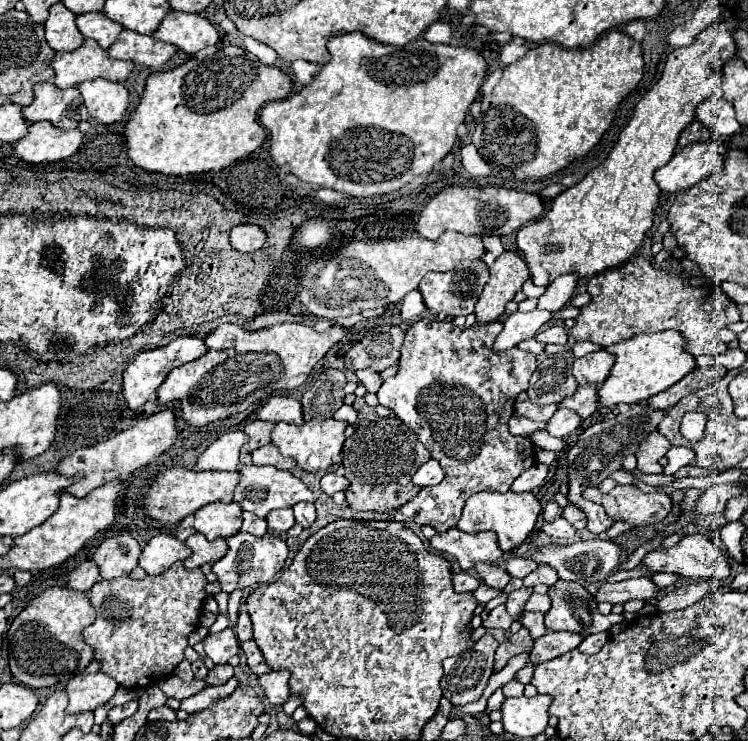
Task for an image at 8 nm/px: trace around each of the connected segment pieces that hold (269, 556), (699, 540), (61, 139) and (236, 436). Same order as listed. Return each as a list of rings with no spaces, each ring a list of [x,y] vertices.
[[[237,533],[237,535],[229,537],[227,543],[229,543],[227,555],[213,565],[213,573],[219,577],[221,589],[225,593],[233,593],[235,589],[247,589],[247,587],[255,587],[261,583],[269,583],[281,571],[285,559],[287,559],[285,541],[273,533],[265,533],[263,537],[255,537],[249,533]]]
[[[685,535],[677,545],[661,551],[647,553],[641,561],[653,571],[679,573],[691,579],[715,579],[723,581],[729,577],[729,563],[725,553],[709,541],[705,535]]]
[[[33,123],[29,127],[27,137],[19,139],[15,147],[15,155],[29,163],[45,163],[45,161],[61,161],[77,153],[83,143],[83,133],[79,129],[59,131],[59,127],[51,127],[51,123]]]
[[[229,431],[221,435],[201,453],[195,469],[197,471],[237,471],[239,453],[245,443],[247,443],[247,435],[243,431]]]

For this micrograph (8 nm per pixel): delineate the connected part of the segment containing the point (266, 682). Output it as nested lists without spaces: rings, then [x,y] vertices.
[[[271,671],[259,677],[259,687],[263,689],[271,705],[283,705],[289,697],[289,671]]]

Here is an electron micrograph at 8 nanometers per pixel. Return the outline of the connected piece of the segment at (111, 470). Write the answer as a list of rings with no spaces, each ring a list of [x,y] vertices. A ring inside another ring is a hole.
[[[171,409],[159,411],[147,419],[137,421],[131,429],[117,433],[115,437],[97,443],[93,447],[87,449],[77,449],[73,455],[65,457],[59,465],[57,465],[57,473],[61,475],[69,475],[73,477],[75,473],[81,475],[79,481],[75,481],[69,487],[69,493],[73,493],[75,497],[83,497],[89,495],[91,489],[101,487],[113,479],[125,479],[127,475],[131,475],[135,469],[141,469],[145,465],[149,465],[153,459],[157,459],[161,453],[165,453],[167,449],[173,447],[173,443],[177,441],[179,431],[177,431],[177,419],[173,415]]]

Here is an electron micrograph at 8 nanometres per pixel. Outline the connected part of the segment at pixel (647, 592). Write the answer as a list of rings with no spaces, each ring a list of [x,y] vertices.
[[[641,577],[641,579],[625,579],[617,583],[603,583],[597,591],[597,601],[609,601],[609,603],[625,603],[631,599],[653,599],[661,593],[663,589],[655,585],[651,579]]]

